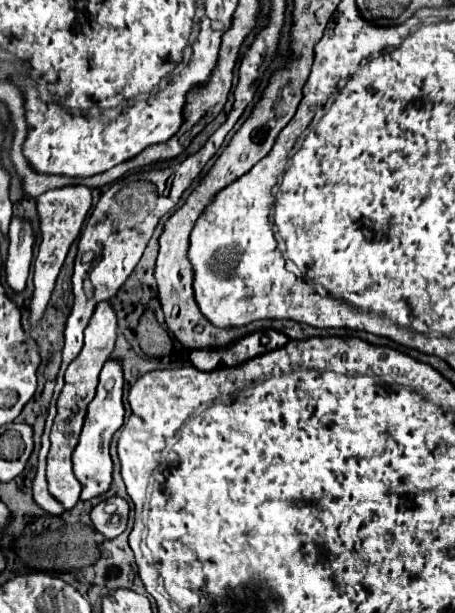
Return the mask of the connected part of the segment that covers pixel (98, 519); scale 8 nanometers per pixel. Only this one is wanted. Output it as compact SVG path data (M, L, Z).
M107 498L91 510L91 522L97 532L107 540L117 538L125 532L129 520L129 504L123 498Z

